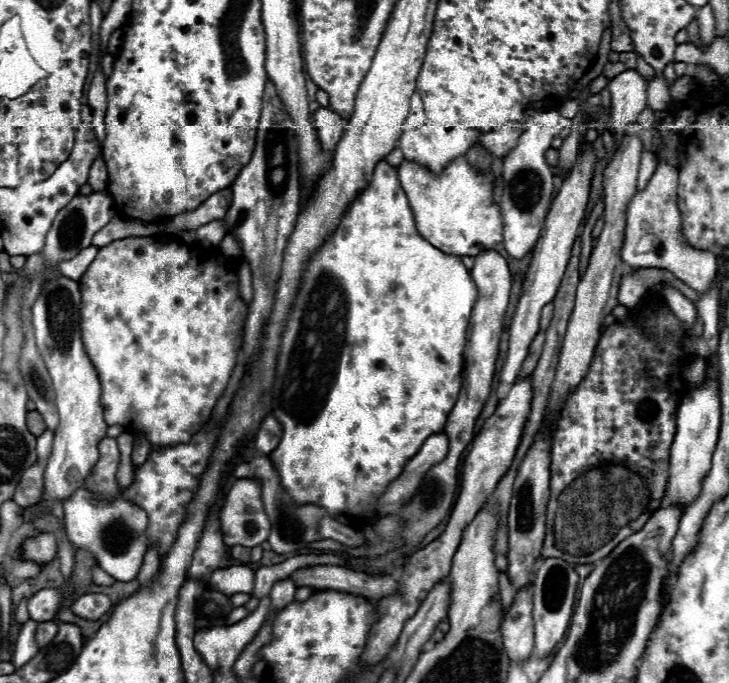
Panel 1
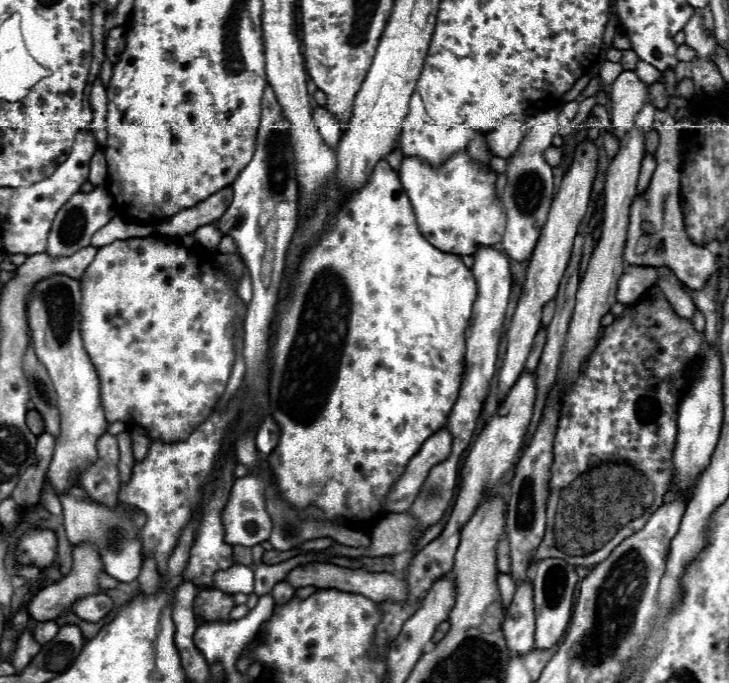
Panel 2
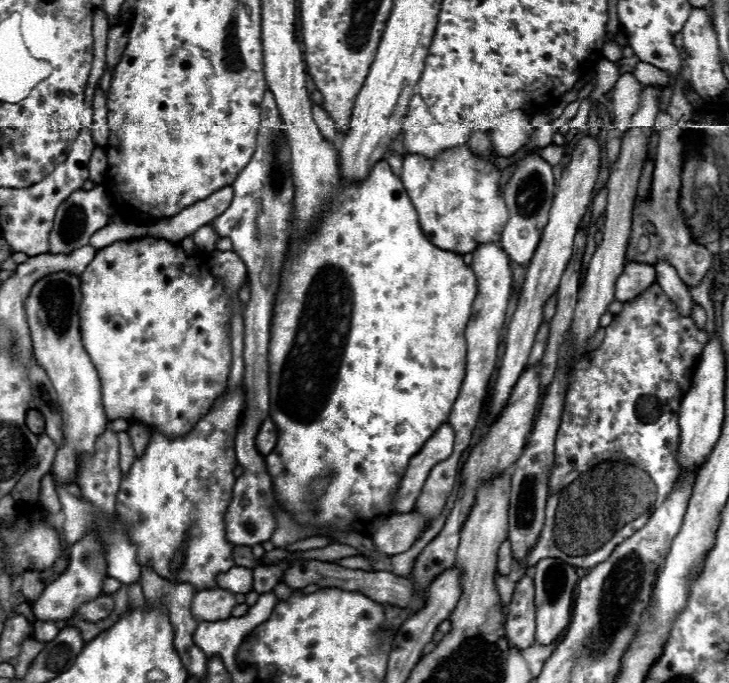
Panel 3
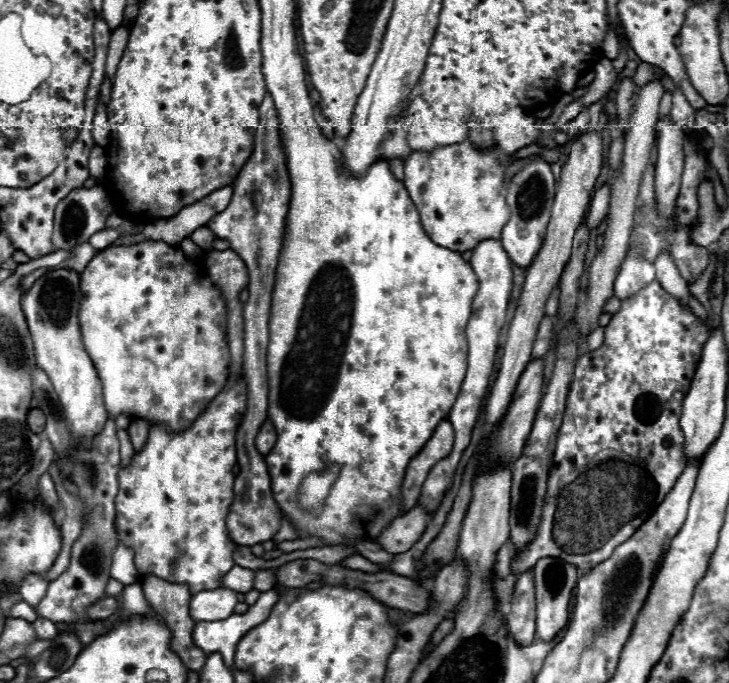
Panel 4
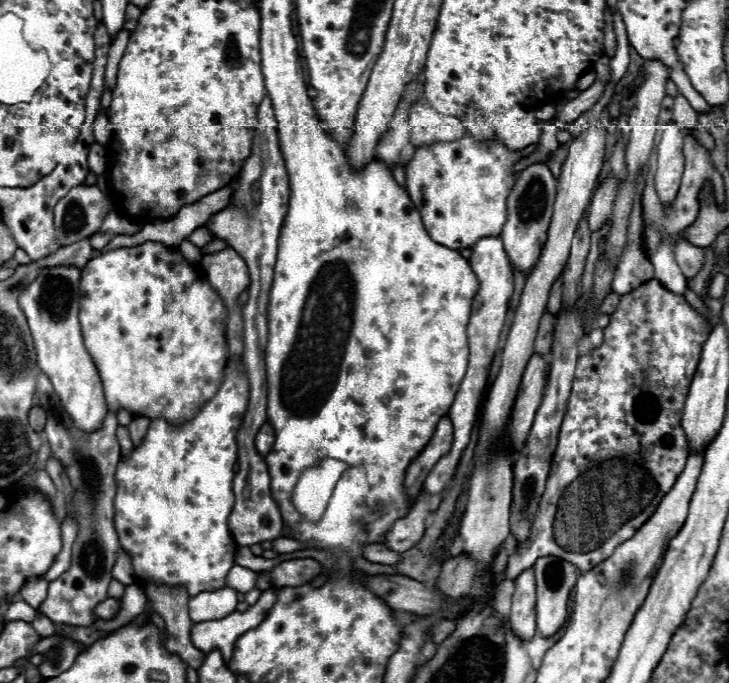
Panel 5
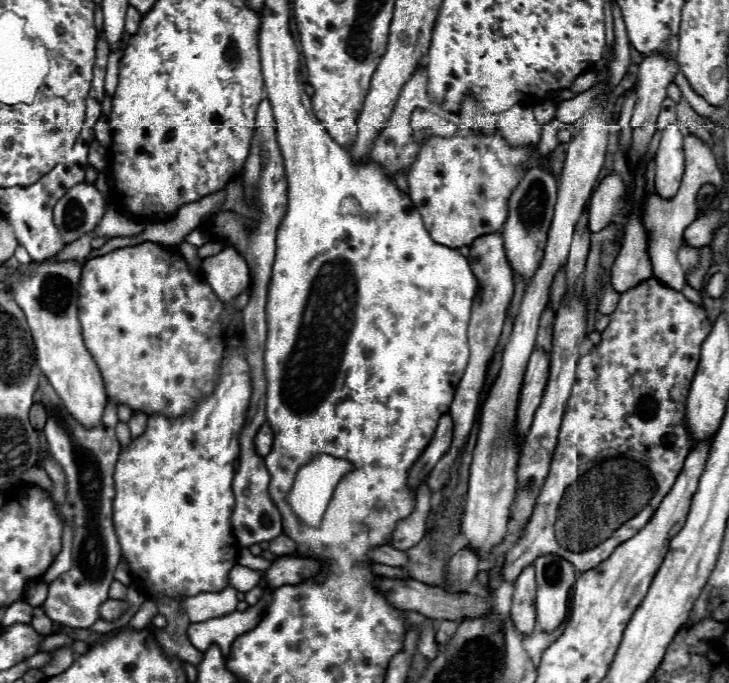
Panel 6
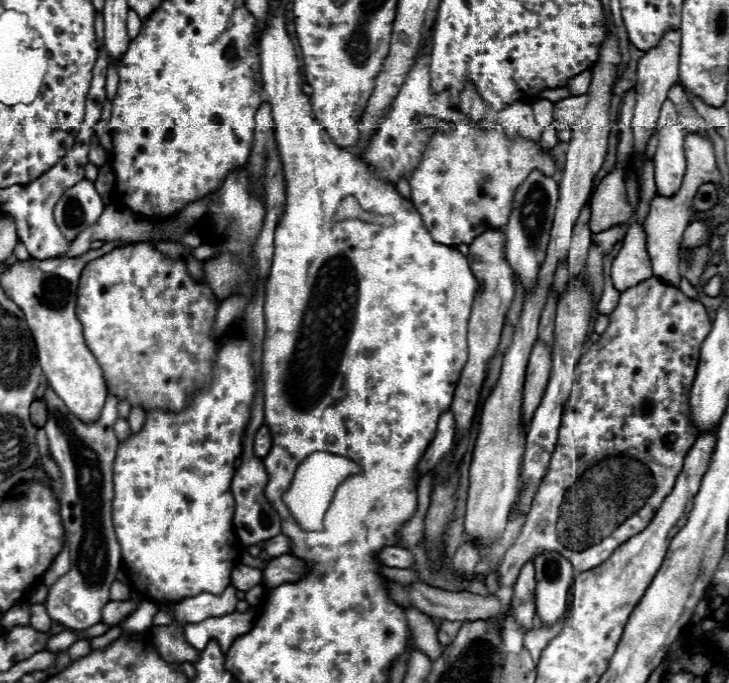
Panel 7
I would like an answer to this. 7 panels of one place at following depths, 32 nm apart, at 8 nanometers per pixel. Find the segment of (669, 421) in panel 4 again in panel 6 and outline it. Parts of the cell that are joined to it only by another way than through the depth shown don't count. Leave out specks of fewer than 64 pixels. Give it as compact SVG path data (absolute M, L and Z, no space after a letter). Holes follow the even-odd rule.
M656 278L620 294L618 308L610 314L610 324L602 332L602 342L578 360L550 472L538 496L526 534L518 538L516 546L506 554L502 568L506 582L514 582L520 572L542 554L558 554L572 562L578 572L586 572L604 562L618 544L626 542L646 526L662 498L670 492L676 476L682 472L684 460L692 448L692 440L688 438L684 426L686 398L700 360L700 346L710 334L710 328L712 324L702 308L688 302L684 294L662 286ZM602 450L638 454L638 458L642 458L646 468L654 474L658 492L640 514L624 522L606 542L588 552L568 552L556 542L554 536L558 504L566 486L600 460Z

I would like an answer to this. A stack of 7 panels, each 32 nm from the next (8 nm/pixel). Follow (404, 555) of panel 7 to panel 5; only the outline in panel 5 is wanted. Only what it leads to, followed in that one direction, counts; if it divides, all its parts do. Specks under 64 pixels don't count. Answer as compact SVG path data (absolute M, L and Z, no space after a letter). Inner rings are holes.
M368 544L364 548L364 558L370 562L376 562L376 564L390 564L392 566L400 560L400 554L388 550L384 544Z

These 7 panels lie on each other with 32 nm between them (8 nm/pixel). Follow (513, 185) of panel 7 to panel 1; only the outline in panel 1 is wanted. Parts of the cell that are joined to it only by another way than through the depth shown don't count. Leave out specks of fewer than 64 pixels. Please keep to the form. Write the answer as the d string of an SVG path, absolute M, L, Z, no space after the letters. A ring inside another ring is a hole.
M466 158L450 162L440 176L404 160L398 166L398 180L412 206L418 232L438 250L454 256L476 256L502 242L502 216L498 204L492 202L492 176L478 174Z

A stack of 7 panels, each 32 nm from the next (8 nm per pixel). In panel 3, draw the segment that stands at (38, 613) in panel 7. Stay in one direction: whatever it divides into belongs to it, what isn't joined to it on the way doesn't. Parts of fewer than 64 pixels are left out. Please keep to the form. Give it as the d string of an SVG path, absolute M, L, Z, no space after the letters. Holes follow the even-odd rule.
M50 620L34 622L34 638L38 642L50 642L52 638L56 638L56 634L58 634L58 626L54 622L50 622Z

